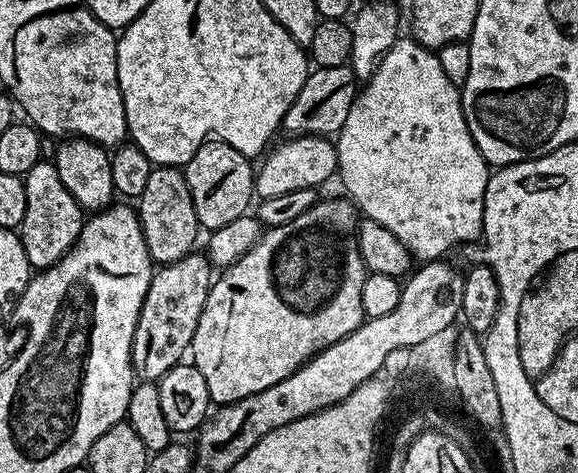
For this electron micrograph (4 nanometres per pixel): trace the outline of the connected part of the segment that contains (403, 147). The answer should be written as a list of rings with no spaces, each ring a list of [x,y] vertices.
[[[399,37],[373,76],[359,89],[344,128],[336,135],[336,145],[336,174],[339,179],[342,177],[345,193],[369,221],[384,224],[413,257],[418,257],[419,263],[441,259],[459,243],[482,238],[488,163],[468,132],[459,87],[444,76],[435,51],[415,42],[413,37]]]

